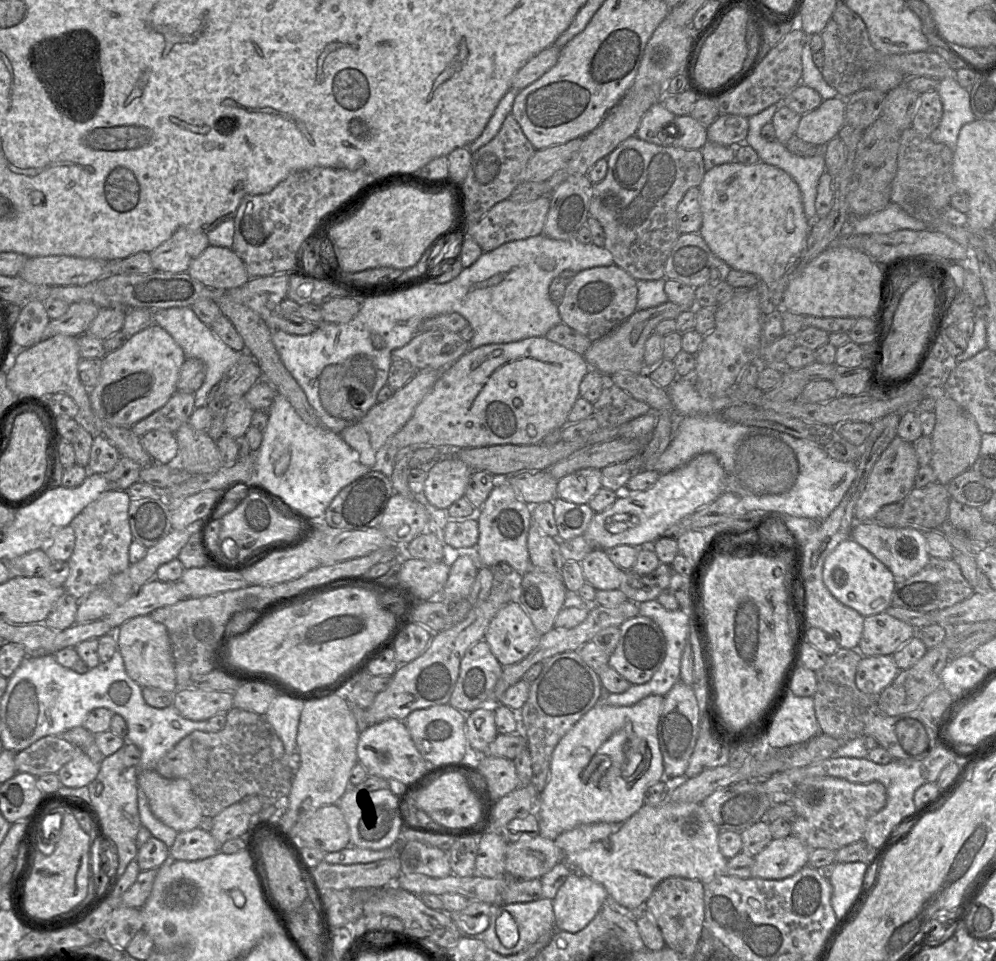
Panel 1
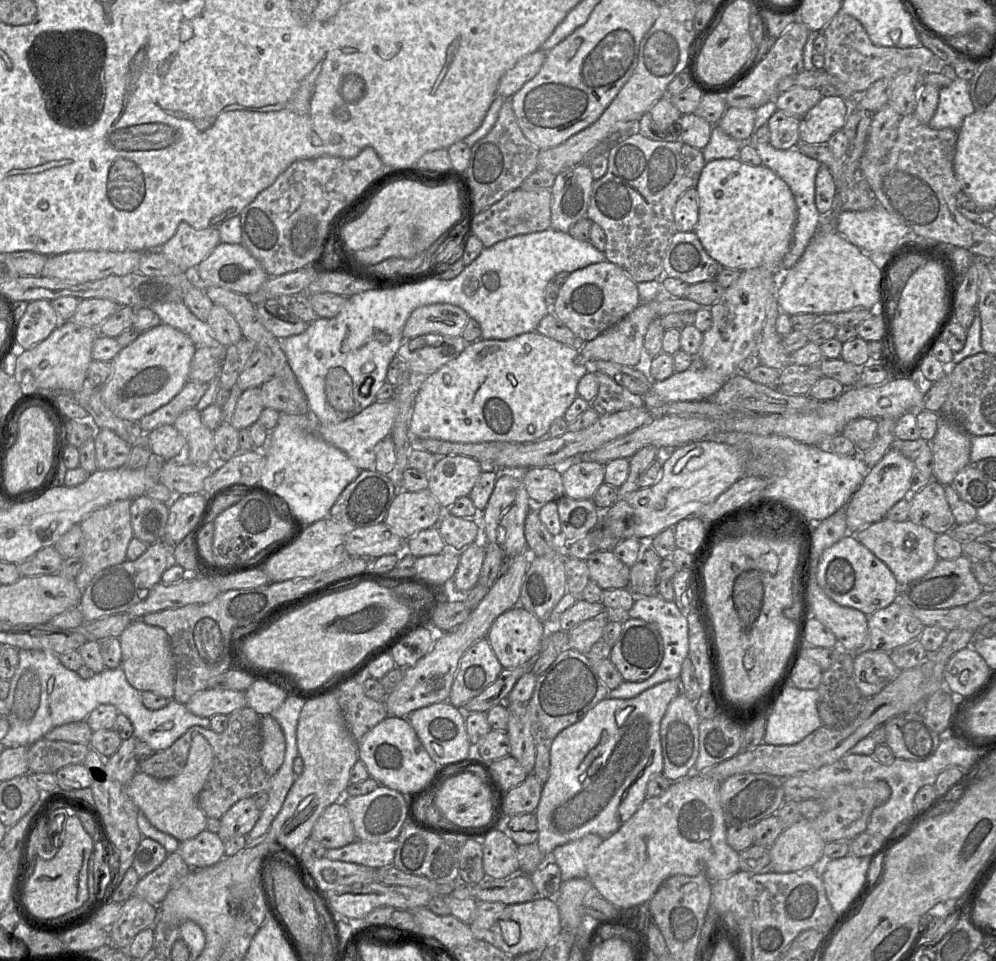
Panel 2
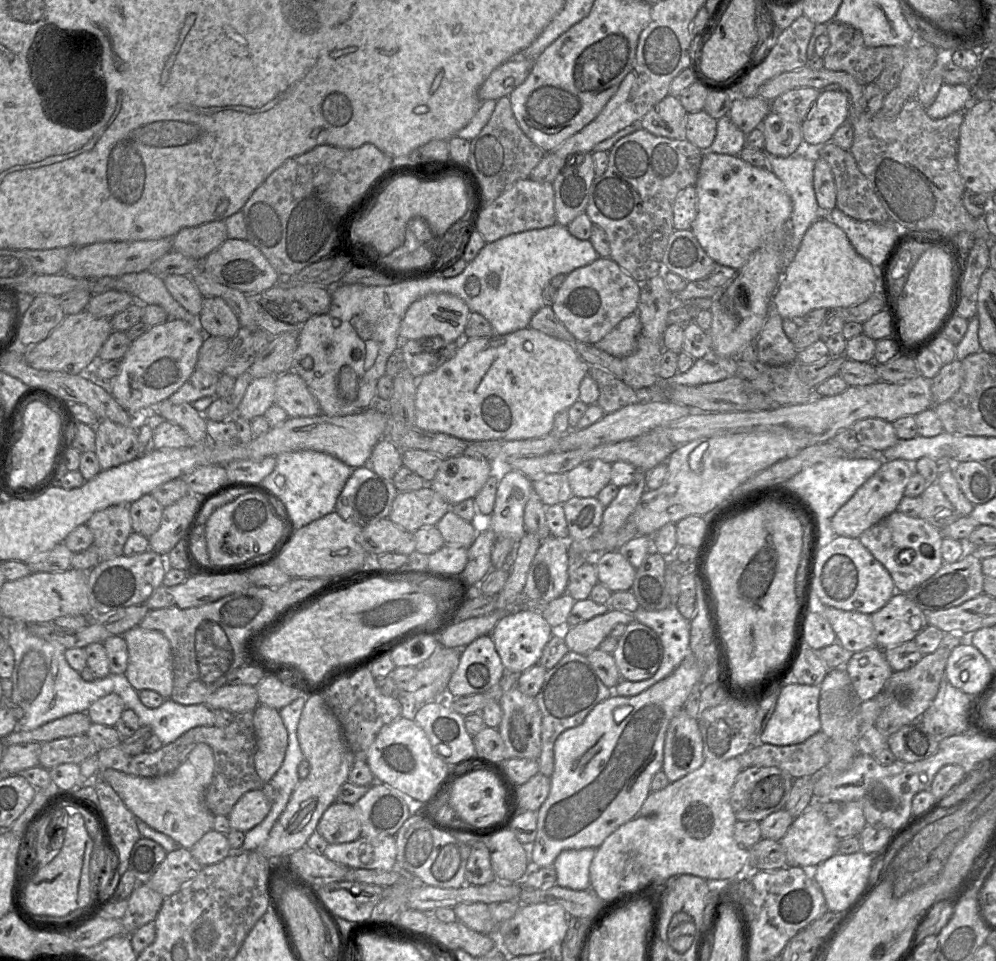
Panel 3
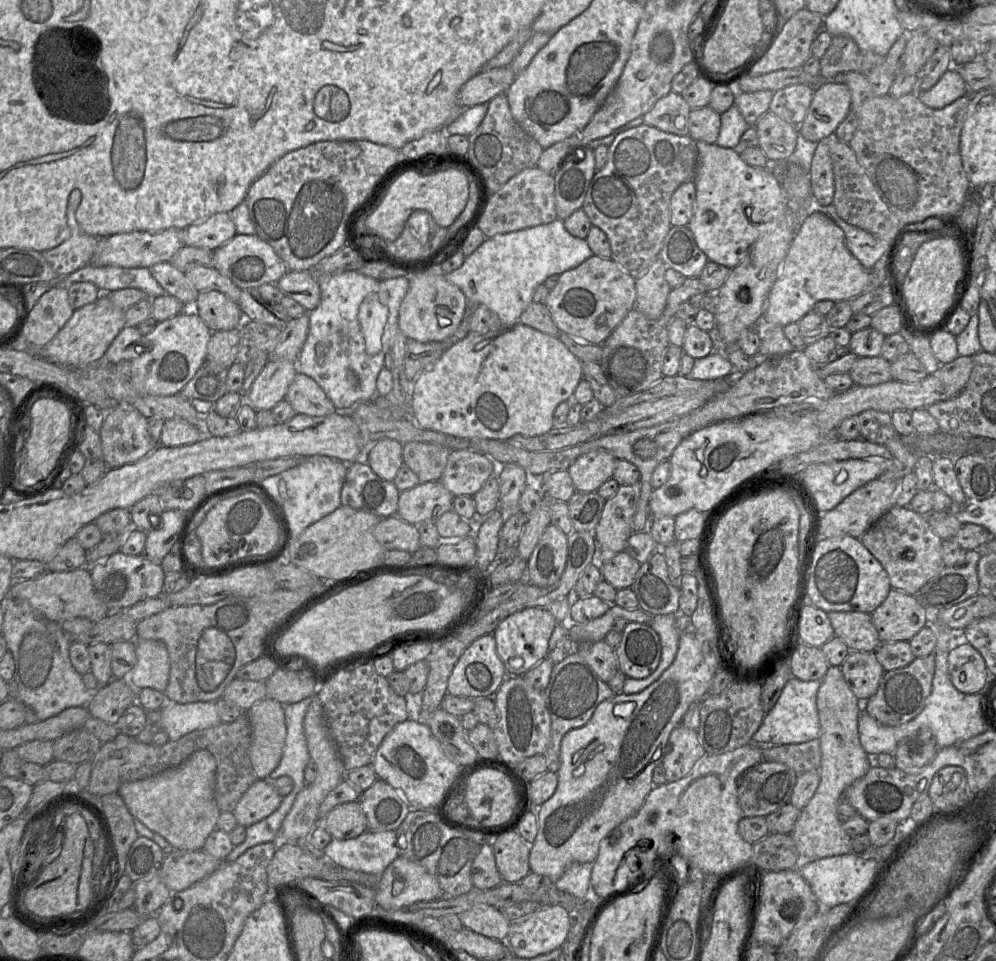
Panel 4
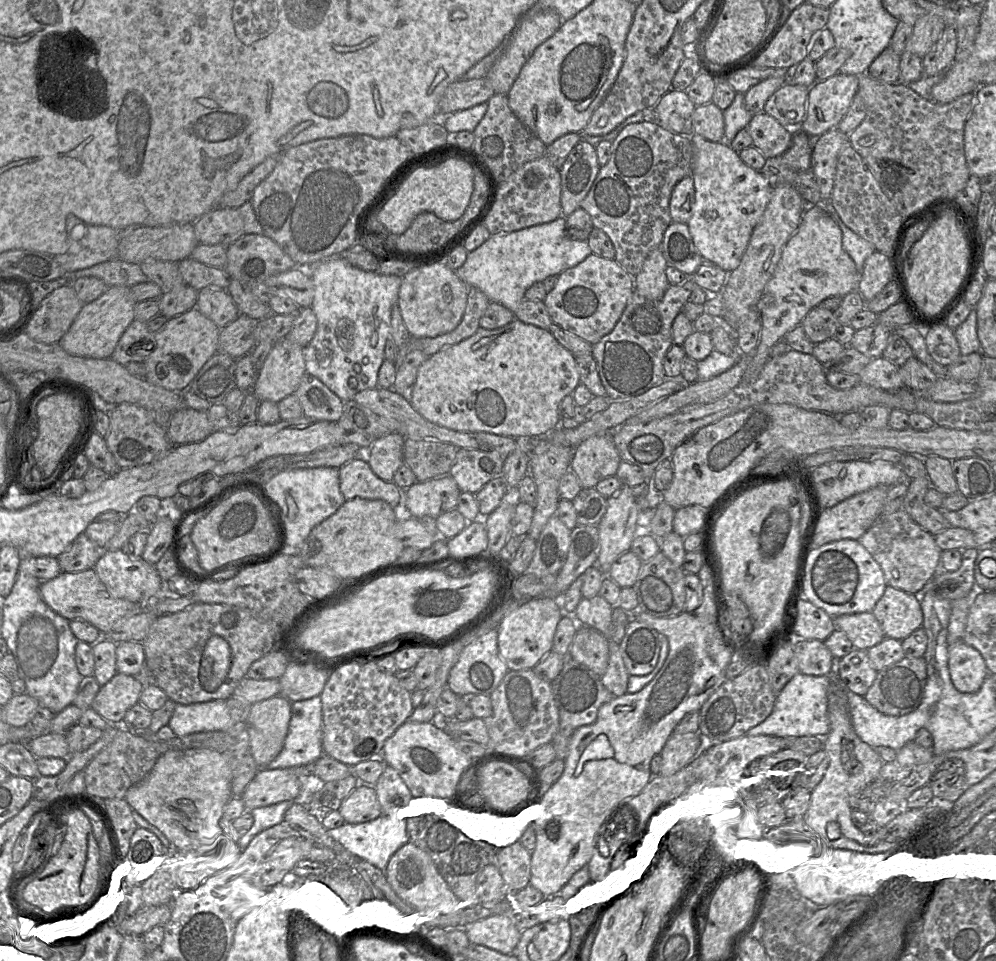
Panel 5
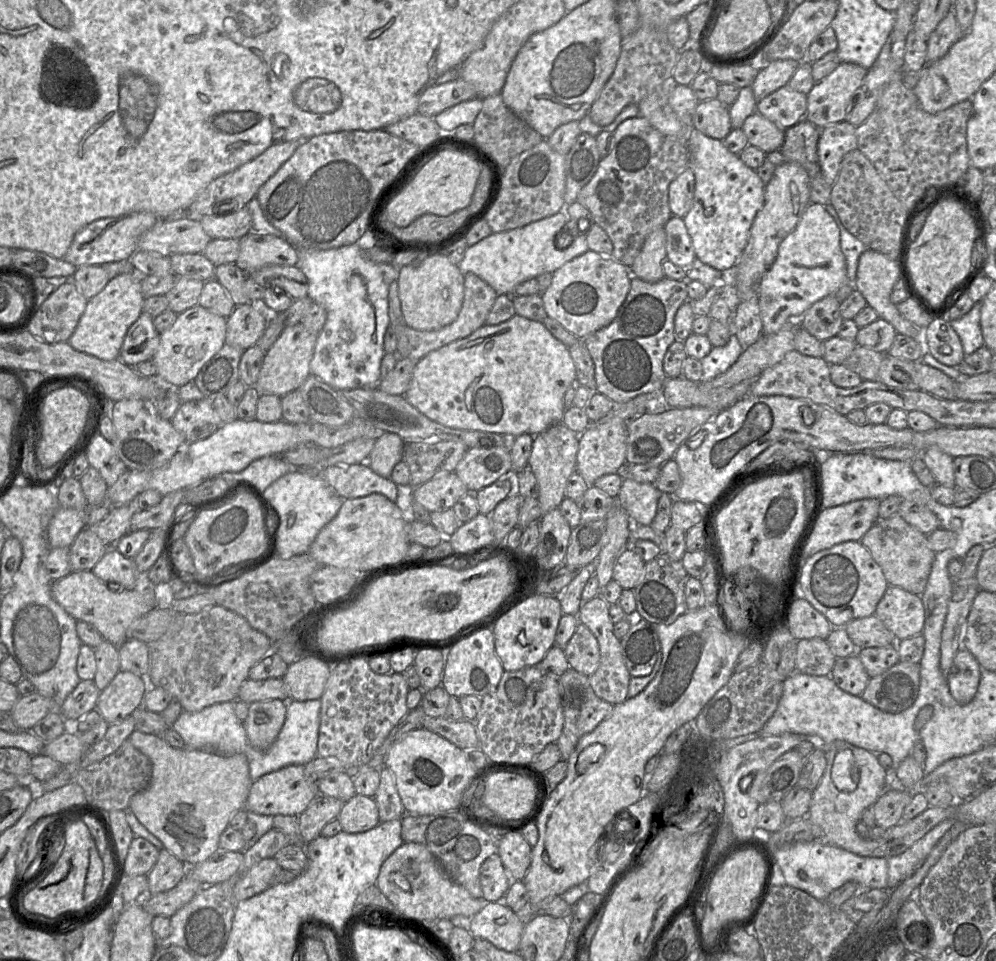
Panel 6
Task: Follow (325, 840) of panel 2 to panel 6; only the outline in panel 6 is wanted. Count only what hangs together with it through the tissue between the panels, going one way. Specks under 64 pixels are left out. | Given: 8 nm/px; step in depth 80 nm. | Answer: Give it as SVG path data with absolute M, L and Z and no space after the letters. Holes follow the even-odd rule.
M355 794L344 802L339 812L342 831L360 833L380 823L379 810L374 797Z

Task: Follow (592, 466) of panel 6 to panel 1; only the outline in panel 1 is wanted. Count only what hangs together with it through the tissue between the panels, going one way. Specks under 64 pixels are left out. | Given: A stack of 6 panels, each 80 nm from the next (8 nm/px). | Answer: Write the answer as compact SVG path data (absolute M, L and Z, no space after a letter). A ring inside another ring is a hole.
M583 468L558 480L557 495L568 502L588 504L601 485L602 472L597 468Z

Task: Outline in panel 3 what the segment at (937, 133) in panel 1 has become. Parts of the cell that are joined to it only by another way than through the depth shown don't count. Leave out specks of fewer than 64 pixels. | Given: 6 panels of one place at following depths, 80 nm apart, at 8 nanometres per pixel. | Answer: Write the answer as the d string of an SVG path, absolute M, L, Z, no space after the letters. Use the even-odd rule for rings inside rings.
M943 83L933 104L926 109L932 119L945 118L955 112L965 111L973 98L969 85Z

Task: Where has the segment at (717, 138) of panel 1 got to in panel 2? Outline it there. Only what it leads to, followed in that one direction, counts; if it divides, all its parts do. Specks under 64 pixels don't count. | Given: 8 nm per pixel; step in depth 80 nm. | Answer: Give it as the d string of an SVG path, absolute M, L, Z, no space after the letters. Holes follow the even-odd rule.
M727 107L717 125L730 137L749 142L754 129L756 109Z

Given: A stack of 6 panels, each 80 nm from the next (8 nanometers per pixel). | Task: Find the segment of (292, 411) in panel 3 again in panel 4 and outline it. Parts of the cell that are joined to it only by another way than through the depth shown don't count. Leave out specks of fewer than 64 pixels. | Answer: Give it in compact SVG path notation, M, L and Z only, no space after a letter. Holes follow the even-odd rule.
M297 373L285 396L297 414L326 416L336 408L321 386L311 377Z

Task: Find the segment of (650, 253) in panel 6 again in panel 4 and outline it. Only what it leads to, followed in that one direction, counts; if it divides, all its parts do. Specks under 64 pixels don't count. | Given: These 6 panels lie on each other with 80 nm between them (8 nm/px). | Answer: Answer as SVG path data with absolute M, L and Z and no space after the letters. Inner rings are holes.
M658 257L648 270L636 279L636 305L639 311L650 319L658 319L666 306L672 289L666 277L666 265Z

